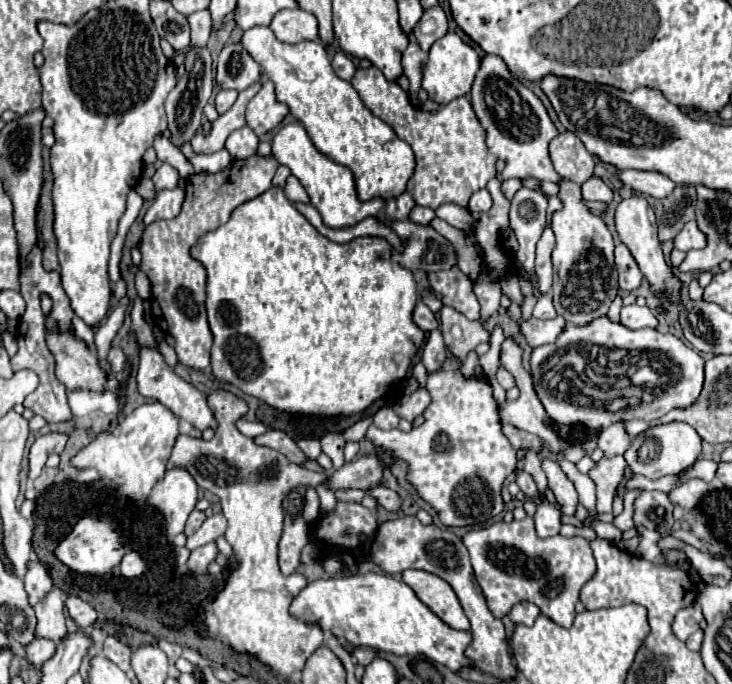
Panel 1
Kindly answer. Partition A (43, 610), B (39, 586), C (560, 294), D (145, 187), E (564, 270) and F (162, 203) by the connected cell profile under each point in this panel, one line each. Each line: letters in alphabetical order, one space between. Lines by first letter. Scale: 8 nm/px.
A
B
C E
D
F

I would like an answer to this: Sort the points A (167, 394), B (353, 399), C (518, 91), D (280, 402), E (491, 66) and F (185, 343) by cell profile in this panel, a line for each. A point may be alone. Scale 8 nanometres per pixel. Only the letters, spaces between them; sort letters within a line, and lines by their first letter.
A
B D
C E
F

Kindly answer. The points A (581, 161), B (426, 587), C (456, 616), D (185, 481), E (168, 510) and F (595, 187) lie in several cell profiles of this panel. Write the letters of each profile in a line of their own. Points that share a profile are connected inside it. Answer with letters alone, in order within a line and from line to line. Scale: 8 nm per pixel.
A
B C
D E
F

